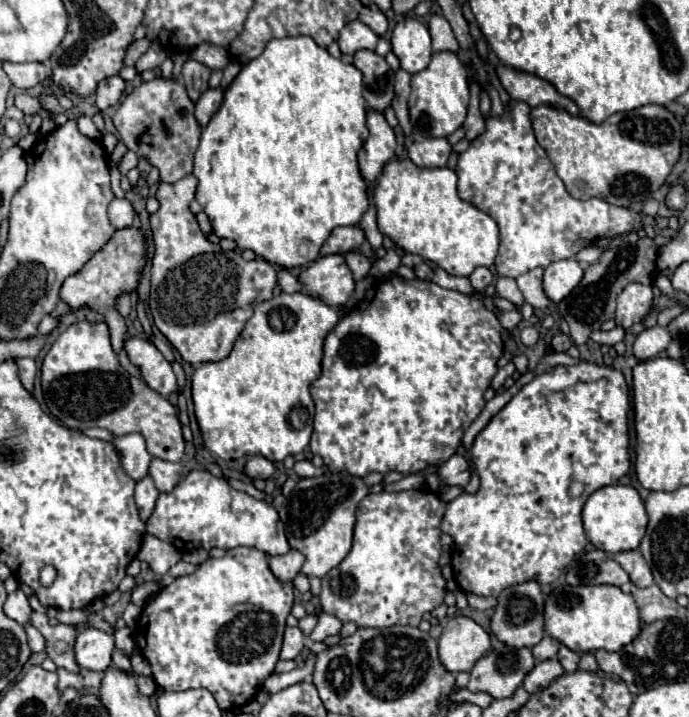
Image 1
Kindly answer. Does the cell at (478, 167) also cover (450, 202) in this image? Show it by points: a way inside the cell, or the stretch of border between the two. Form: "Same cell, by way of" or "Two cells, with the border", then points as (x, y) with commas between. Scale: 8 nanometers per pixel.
Two cells, with the border (454, 170), (458, 176), (458, 197), (462, 201), (474, 205), (476, 209), (480, 209), (480, 211), (490, 215), (498, 224), (499, 251), (493, 269)

